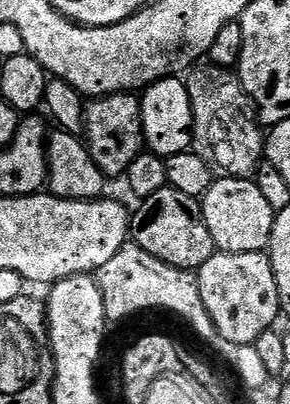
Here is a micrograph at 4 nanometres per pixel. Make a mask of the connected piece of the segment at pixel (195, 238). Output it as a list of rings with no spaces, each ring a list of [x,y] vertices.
[[[168,186],[157,190],[157,194],[153,194],[138,206],[140,208],[134,209],[131,218],[130,239],[137,246],[141,246],[141,250],[145,250],[145,254],[153,254],[153,258],[161,258],[161,262],[165,262],[169,266],[177,266],[188,270],[197,270],[205,262],[209,262],[211,256],[215,255],[217,249],[213,238],[209,234],[209,226],[205,226],[203,209],[196,197],[181,194],[181,190]]]

